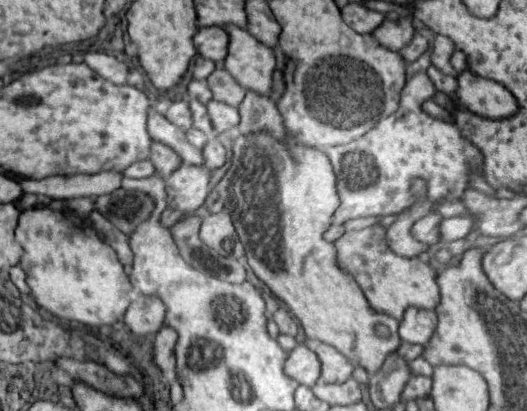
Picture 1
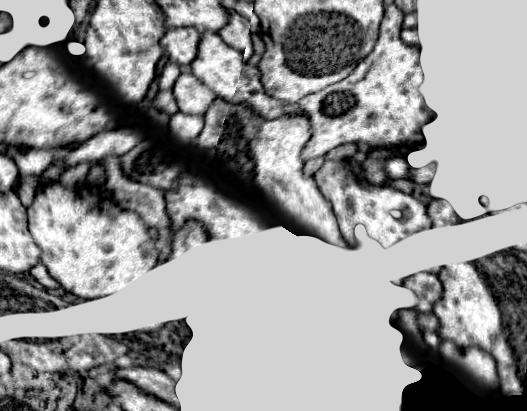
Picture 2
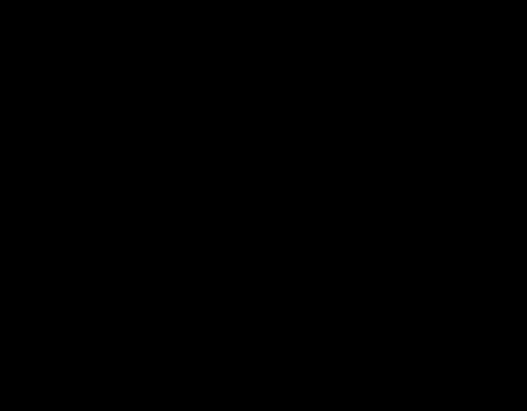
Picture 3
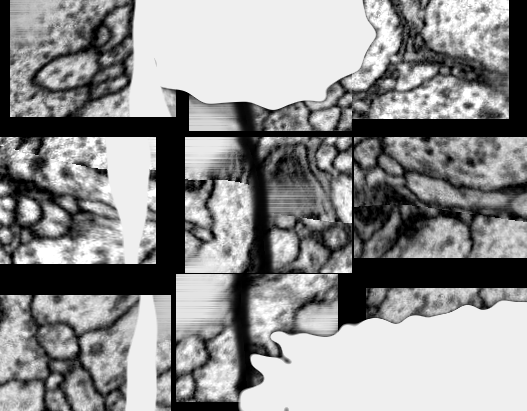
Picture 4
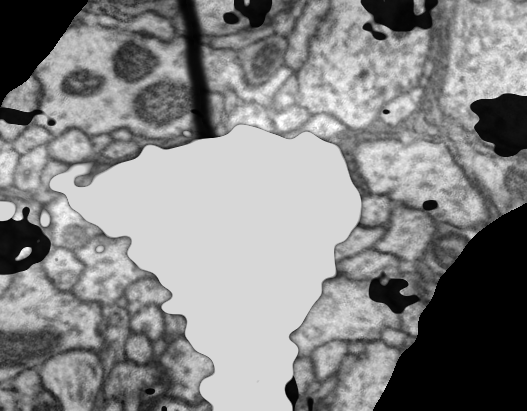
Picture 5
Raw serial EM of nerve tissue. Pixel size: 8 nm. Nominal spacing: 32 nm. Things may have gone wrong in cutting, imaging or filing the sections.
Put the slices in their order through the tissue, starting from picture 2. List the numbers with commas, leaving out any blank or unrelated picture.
2, 4, 1, 5

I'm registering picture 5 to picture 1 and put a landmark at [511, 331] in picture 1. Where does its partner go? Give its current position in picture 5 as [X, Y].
[11, 352]

